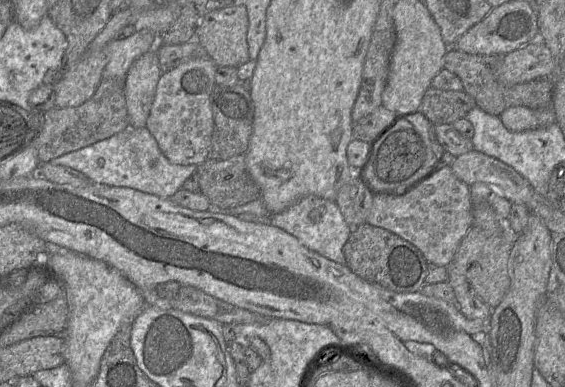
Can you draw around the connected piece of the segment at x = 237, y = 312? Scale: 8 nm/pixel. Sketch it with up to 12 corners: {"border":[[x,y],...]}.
{"border":[[169,281],[157,287],[171,308],[221,324],[274,319]]}

